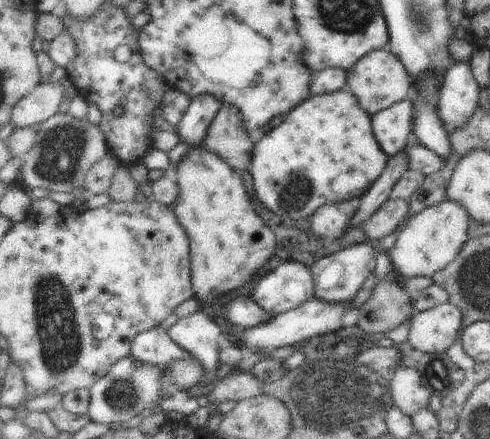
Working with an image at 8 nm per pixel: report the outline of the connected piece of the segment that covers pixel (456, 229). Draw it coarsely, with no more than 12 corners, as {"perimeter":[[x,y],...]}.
{"perimeter":[[453,200],[410,217],[389,251],[398,275],[433,276],[470,239]]}

